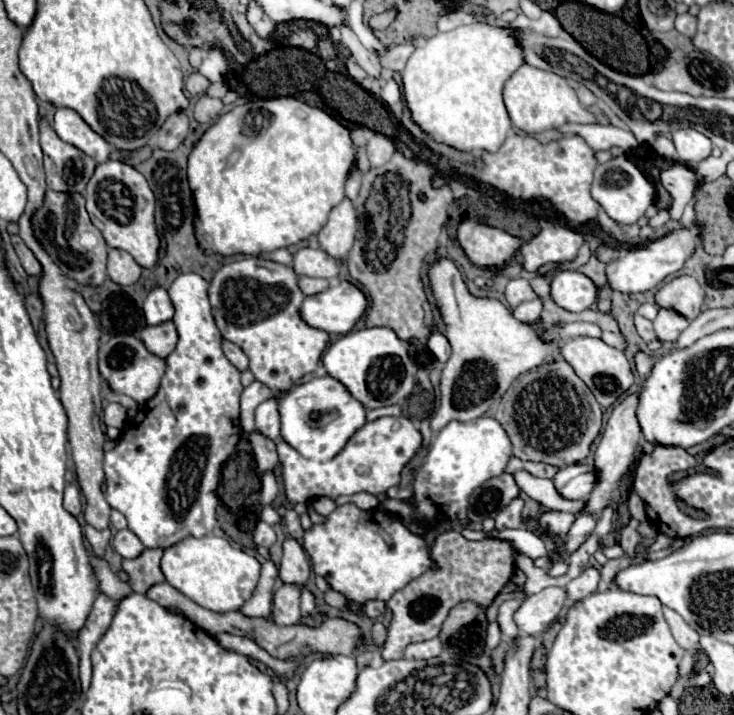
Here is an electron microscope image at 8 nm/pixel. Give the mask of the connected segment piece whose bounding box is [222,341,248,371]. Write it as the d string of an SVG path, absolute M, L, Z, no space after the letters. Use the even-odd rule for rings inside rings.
M224 341L224 343L222 343L222 349L224 349L224 355L228 357L228 361L230 361L238 371L248 369L248 357L244 355L244 351L240 351L240 347L236 347L236 345L230 343L230 341Z

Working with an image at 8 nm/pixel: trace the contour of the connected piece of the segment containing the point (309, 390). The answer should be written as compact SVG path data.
M332 377L312 379L292 387L278 399L282 421L282 439L302 457L312 461L328 461L342 451L346 441L366 423L366 409L356 401L340 381Z

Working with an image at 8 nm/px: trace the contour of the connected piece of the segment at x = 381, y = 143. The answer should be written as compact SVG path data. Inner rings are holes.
M374 133L366 145L370 167L382 167L384 163L388 163L388 159L394 155L394 151L396 151L396 145L392 139L388 139L380 133Z

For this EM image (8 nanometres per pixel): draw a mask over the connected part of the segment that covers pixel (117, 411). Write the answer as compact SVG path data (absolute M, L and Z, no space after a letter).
M118 403L106 405L106 409L104 409L104 423L106 425L124 429L124 421L126 421L126 409L122 405L118 405Z

